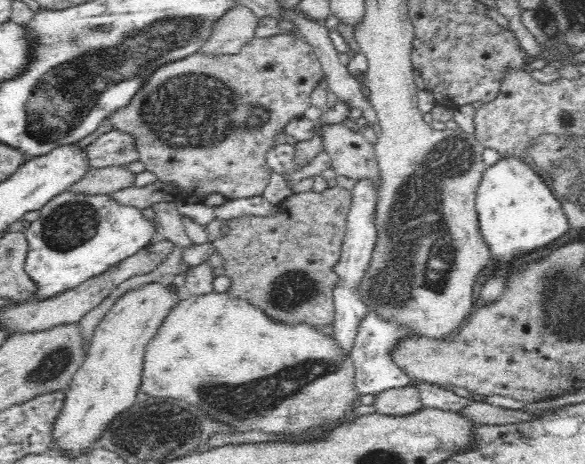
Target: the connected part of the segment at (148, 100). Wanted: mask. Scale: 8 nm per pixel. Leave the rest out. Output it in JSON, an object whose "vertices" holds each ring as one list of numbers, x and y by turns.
{"vertices":[[280,32,278,35,270,37,255,37,251,39,242,49,235,54,203,54,197,52,189,55,181,60,171,61,160,66,149,77,149,80,137,91,137,94,131,99,127,108,117,110,117,114,111,114,108,117,109,122,113,124,117,130,128,132,134,136,136,147,138,150,138,160,145,164,146,170,155,172,159,176,161,182,170,182,179,190,181,198,189,196,201,198,213,192,219,192,223,196,230,199,235,198,251,198,256,195,262,195,263,190,269,184,271,176,271,167,267,164,265,156,269,148,273,148,277,142,277,134,285,130,285,125,294,118,301,118,305,111,312,106,311,93,316,87,318,80,324,75,322,66,317,55,314,53,313,47,305,42,300,35,288,34]]}

